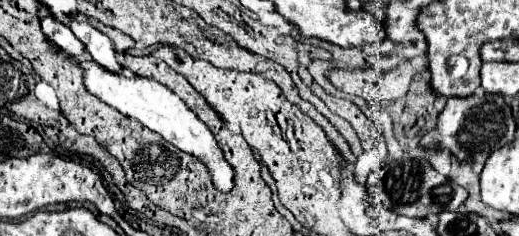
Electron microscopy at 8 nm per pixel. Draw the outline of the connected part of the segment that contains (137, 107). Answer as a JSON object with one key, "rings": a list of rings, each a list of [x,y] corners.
{"rings":[[[78,61],[76,67],[82,69],[82,79],[84,79],[86,91],[90,91],[94,97],[102,99],[110,107],[118,109],[122,115],[140,121],[150,131],[156,131],[158,135],[162,135],[168,143],[172,143],[180,151],[200,157],[206,163],[206,167],[210,169],[212,183],[220,191],[230,191],[232,175],[234,175],[232,167],[228,167],[228,163],[224,161],[222,151],[218,149],[216,139],[212,137],[210,129],[196,117],[194,111],[190,111],[186,107],[186,103],[176,93],[172,93],[168,87],[164,87],[162,83],[158,83],[150,77],[142,77],[142,75],[126,77],[124,73],[112,73],[112,71],[104,69],[102,65],[98,65],[96,61]]]}

